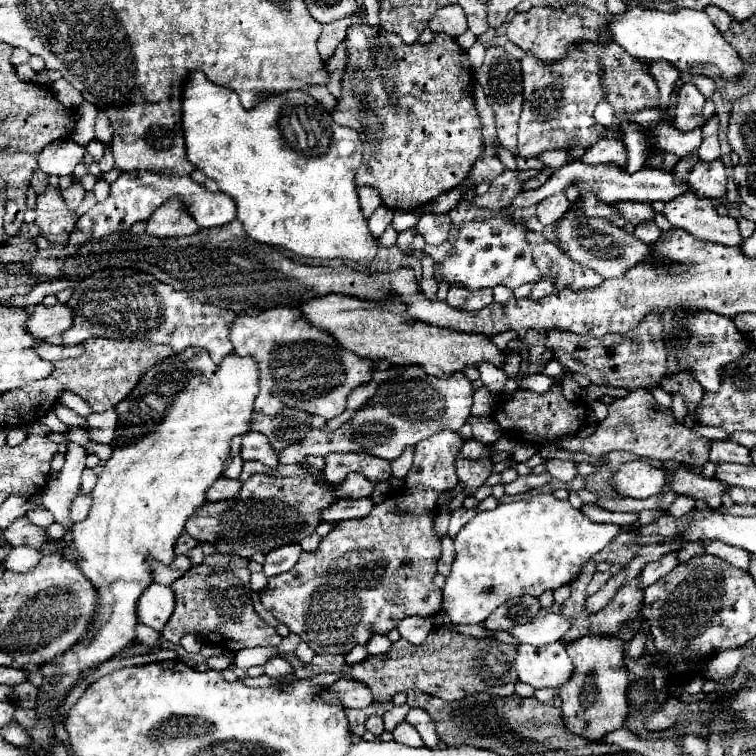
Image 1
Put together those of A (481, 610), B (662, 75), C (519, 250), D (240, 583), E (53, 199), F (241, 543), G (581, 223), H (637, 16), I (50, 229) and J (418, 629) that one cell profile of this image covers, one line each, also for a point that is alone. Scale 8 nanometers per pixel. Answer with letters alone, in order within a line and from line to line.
A
B
C
D
E I
F
G
H
J

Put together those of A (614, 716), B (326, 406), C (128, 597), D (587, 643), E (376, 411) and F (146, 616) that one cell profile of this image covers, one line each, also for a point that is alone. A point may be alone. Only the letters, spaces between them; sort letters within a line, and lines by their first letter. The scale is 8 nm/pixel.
A D
B
C
E
F

